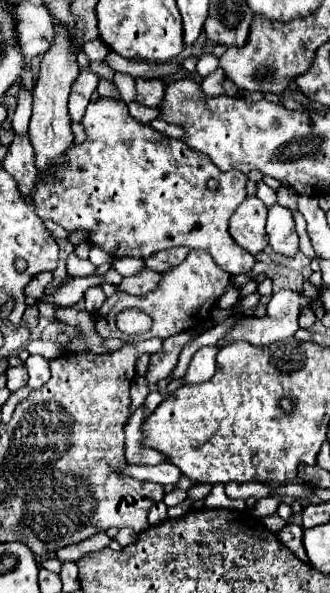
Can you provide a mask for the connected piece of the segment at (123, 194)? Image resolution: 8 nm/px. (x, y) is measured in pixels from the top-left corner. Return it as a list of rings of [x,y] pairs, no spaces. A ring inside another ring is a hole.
[[[96,99],[88,105],[86,115],[82,119],[86,141],[74,147],[68,147],[68,171],[64,171],[64,179],[44,179],[38,173],[36,189],[32,191],[34,209],[42,219],[50,219],[62,225],[68,233],[86,231],[88,243],[104,249],[110,255],[110,263],[116,259],[148,259],[158,251],[170,247],[190,247],[208,251],[220,267],[230,275],[248,275],[256,259],[236,245],[236,241],[228,233],[228,219],[236,211],[236,207],[246,197],[246,175],[242,171],[216,171],[210,159],[204,155],[196,155],[196,151],[188,151],[184,141],[170,139],[150,125],[138,123],[128,113],[128,107],[118,99]],[[208,179],[216,179],[220,189],[216,193],[206,189]]]

